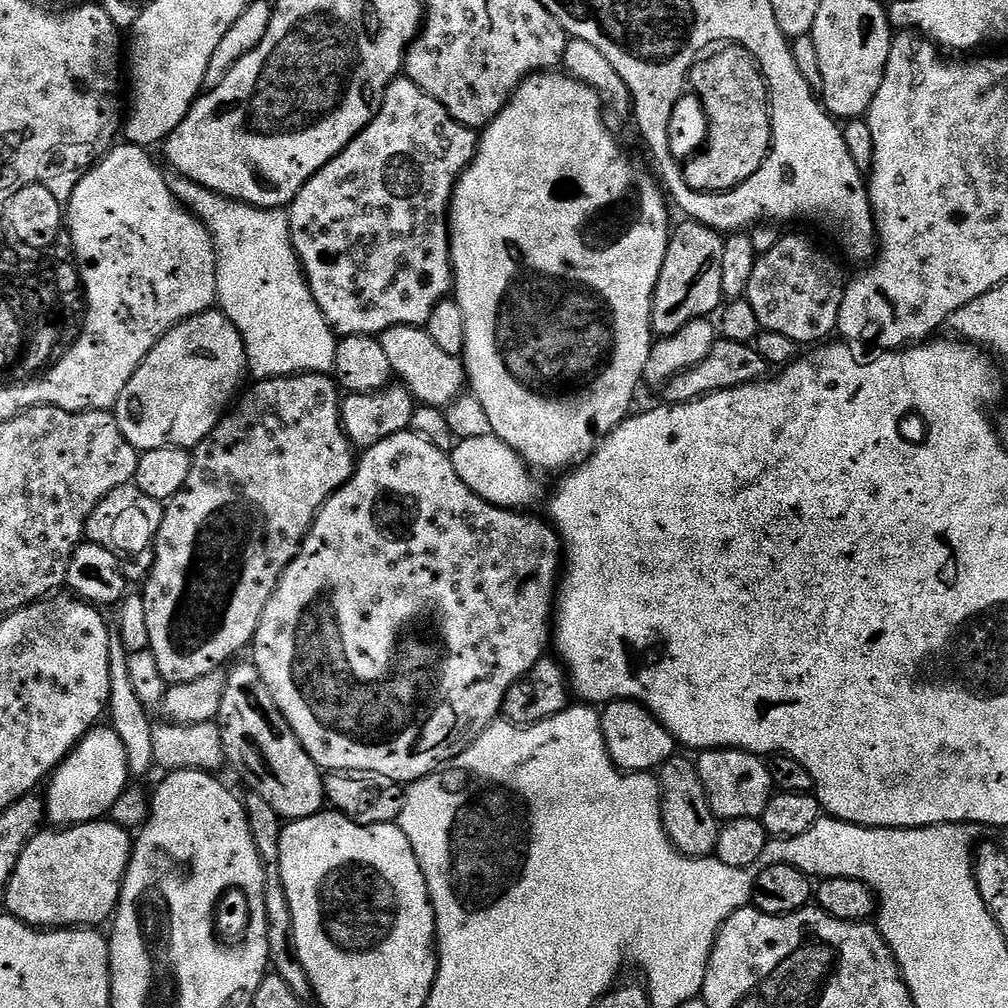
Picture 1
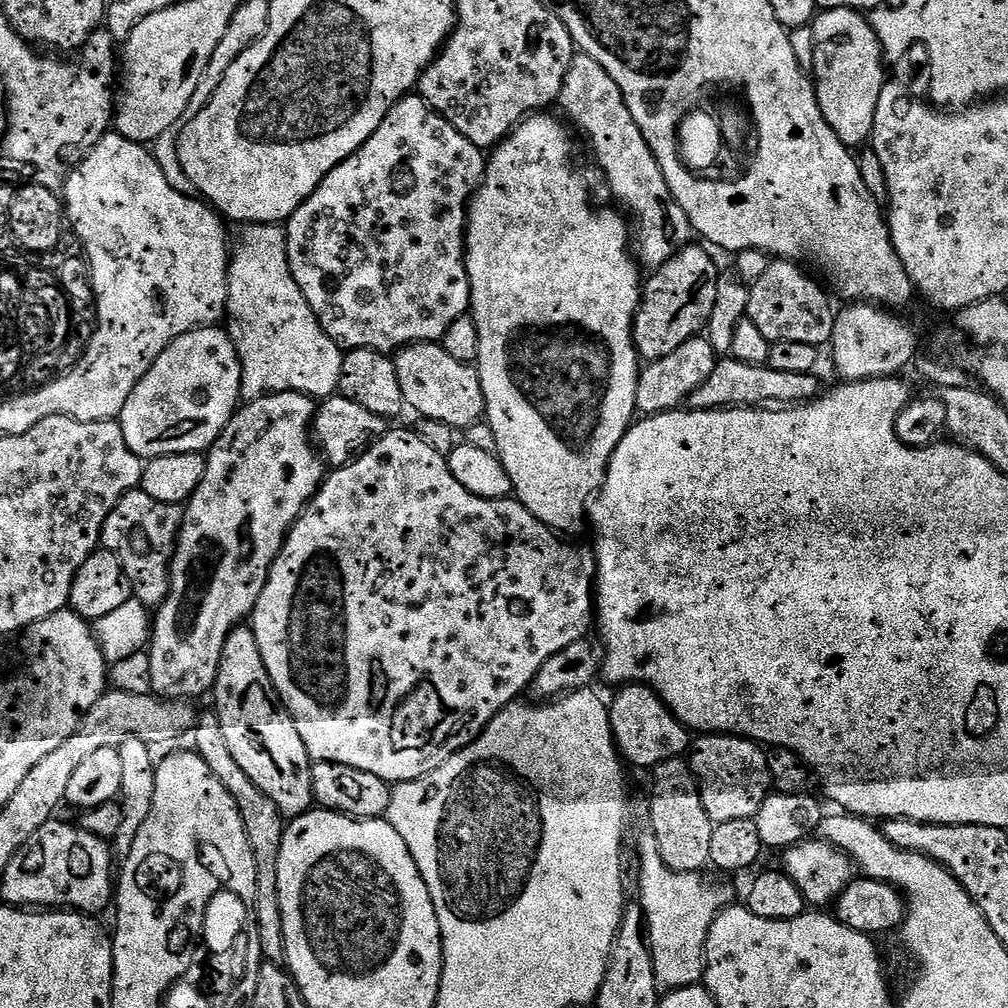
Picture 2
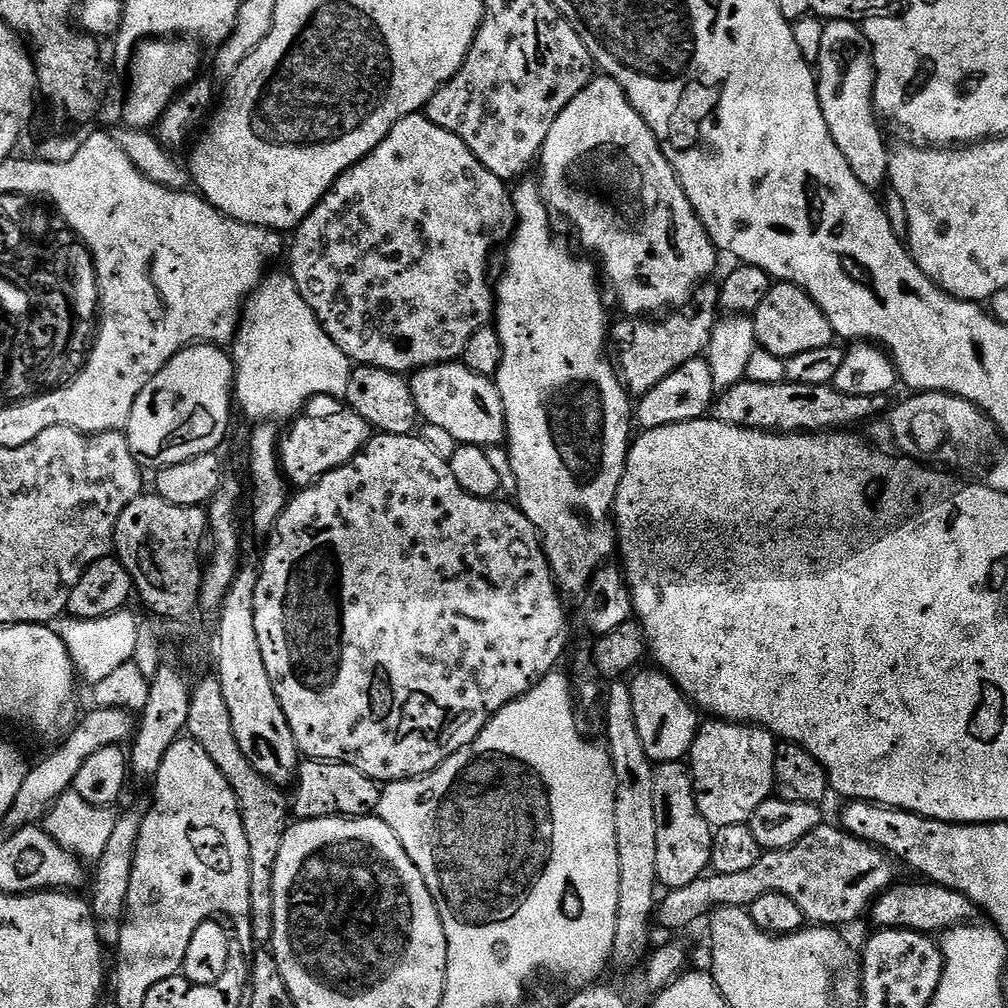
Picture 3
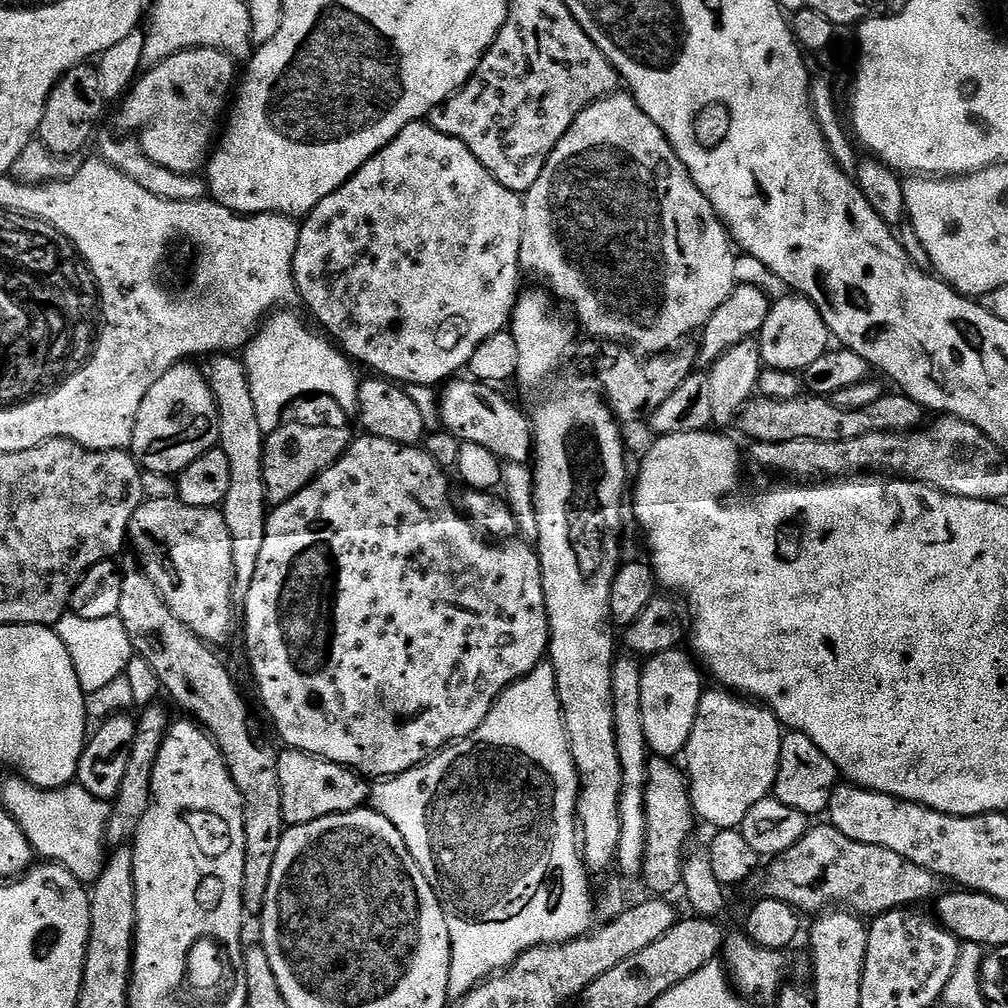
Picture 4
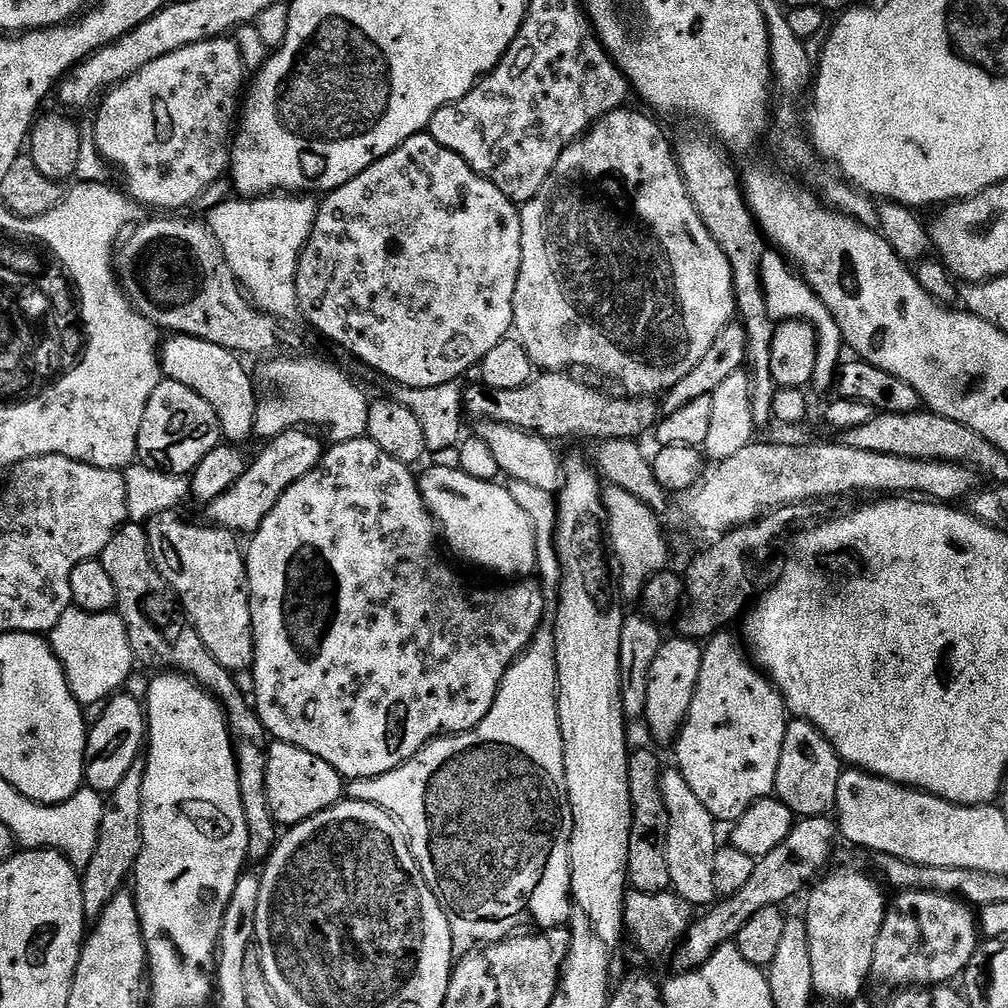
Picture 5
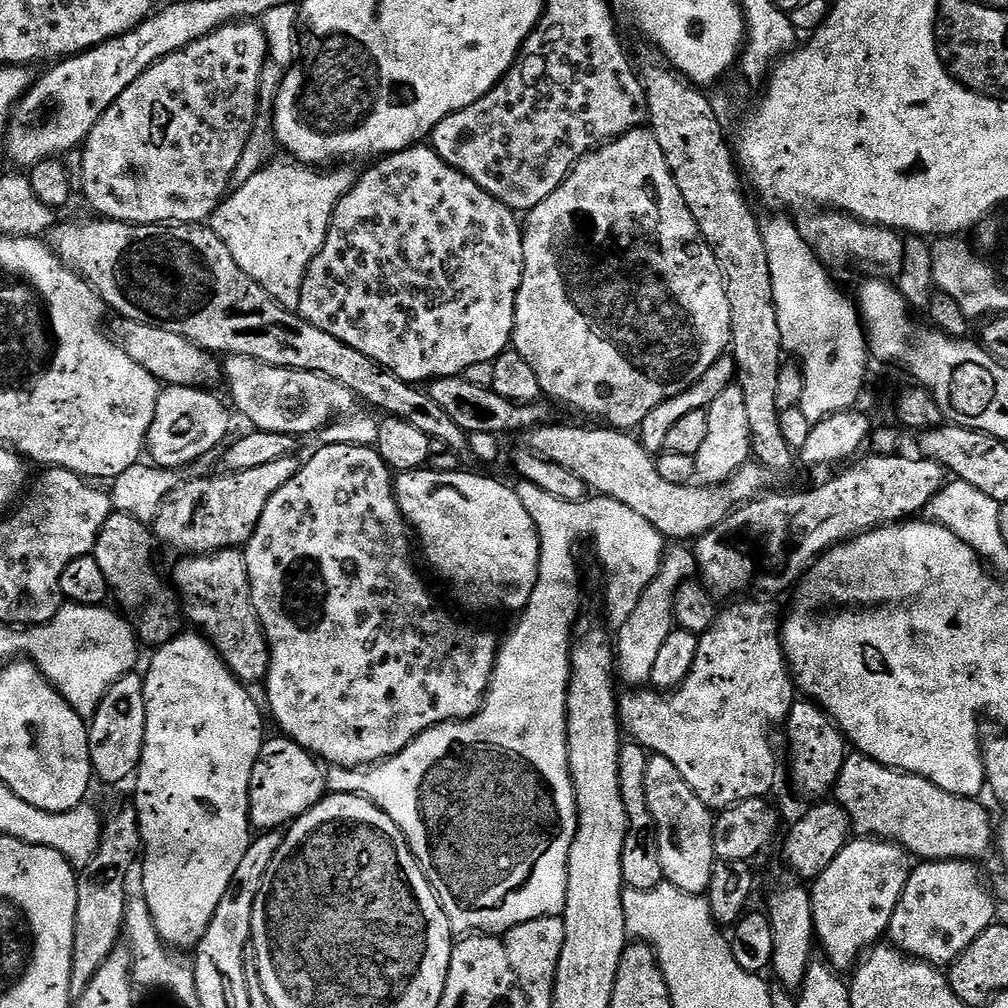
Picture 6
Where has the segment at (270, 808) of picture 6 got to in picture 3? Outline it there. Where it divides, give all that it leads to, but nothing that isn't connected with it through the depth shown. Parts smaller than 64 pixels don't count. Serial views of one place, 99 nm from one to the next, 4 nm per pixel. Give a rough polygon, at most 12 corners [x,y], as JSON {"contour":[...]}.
{"contour":[[305,759],[296,820],[370,816],[381,785],[349,764]]}

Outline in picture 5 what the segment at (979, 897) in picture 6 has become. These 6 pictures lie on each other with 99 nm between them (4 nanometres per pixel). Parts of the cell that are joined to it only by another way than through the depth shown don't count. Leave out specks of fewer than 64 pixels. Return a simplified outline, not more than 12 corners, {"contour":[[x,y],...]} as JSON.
{"contour":[[896,892],[872,976],[948,986],[978,947],[963,900]]}

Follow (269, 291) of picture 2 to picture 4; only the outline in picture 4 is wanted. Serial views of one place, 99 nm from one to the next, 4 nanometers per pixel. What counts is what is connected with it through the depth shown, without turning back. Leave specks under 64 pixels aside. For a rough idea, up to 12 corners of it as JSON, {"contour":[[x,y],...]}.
{"contour":[[292,310],[243,349],[265,434],[290,406],[353,395],[353,361]]}

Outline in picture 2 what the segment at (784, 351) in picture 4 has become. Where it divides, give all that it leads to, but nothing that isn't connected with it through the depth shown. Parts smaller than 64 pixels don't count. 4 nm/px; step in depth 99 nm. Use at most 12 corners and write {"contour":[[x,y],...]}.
{"contour":[[795,260],[750,284],[768,341],[831,341],[837,309]]}

